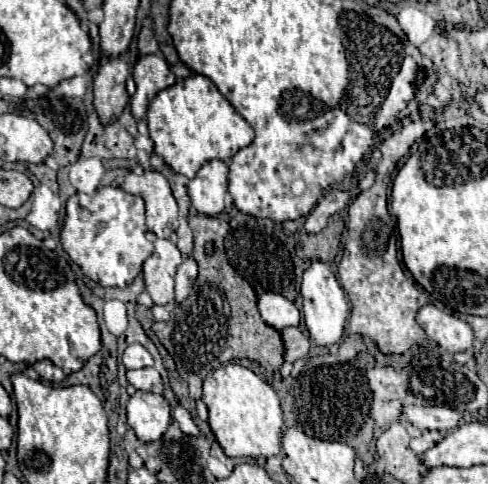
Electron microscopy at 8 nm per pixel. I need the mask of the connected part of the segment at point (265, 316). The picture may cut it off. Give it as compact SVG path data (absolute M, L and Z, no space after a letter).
M264 292L258 298L258 310L260 310L262 320L268 326L276 328L276 330L300 324L300 312L298 312L298 308L290 300L286 300L284 296L280 296L280 294Z

